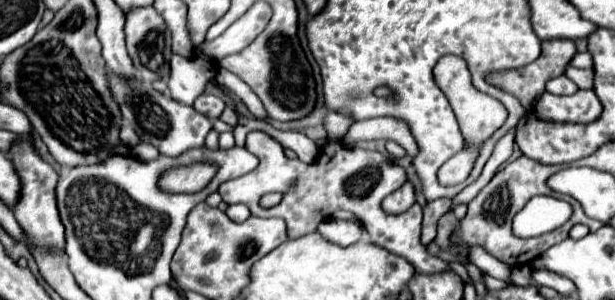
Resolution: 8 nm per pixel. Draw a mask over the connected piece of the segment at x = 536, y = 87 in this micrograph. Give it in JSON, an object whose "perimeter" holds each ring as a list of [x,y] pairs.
{"perimeter":[[[565,39],[543,41],[541,55],[537,61],[529,63],[523,69],[493,73],[489,75],[489,83],[515,95],[525,109],[531,109],[533,103],[537,101],[537,95],[545,91],[545,83],[565,73],[573,55],[575,55],[573,41],[565,41]]]}

